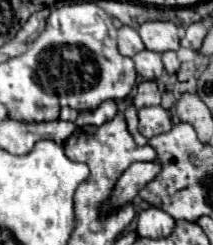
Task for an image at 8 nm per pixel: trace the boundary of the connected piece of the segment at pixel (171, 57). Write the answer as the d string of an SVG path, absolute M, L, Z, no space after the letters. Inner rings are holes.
M173 51L161 53L161 59L163 59L163 65L165 65L165 69L167 69L169 73L177 73L177 71L179 71L181 63L179 63L179 59L177 59L177 55L175 55Z

